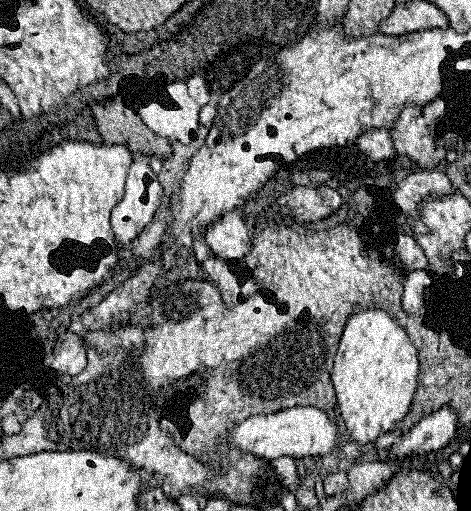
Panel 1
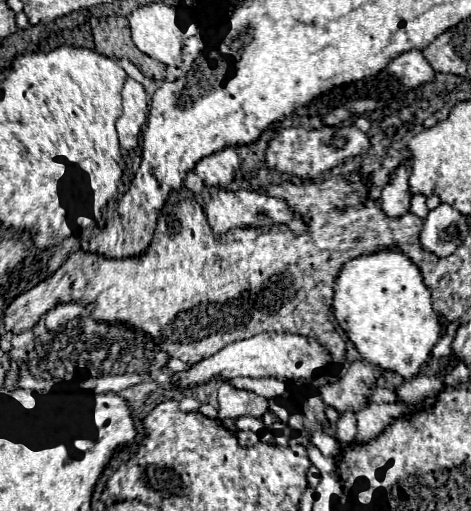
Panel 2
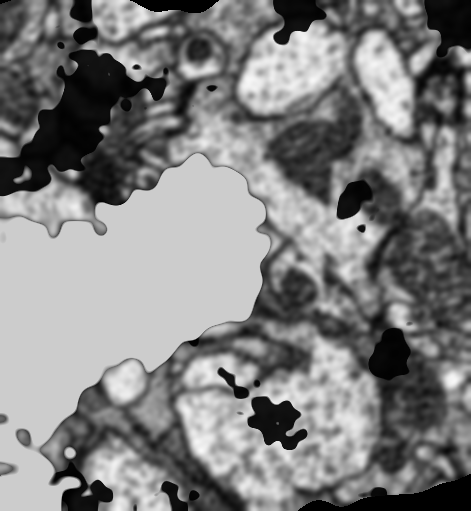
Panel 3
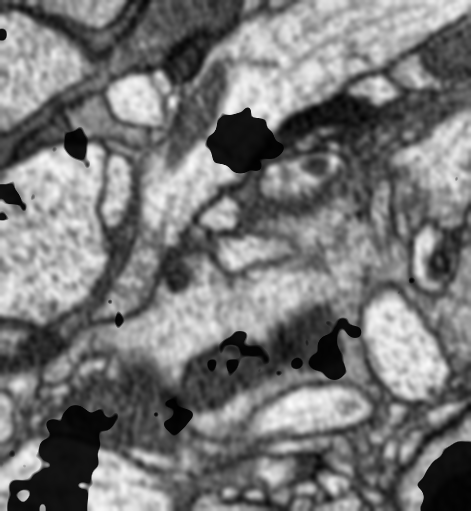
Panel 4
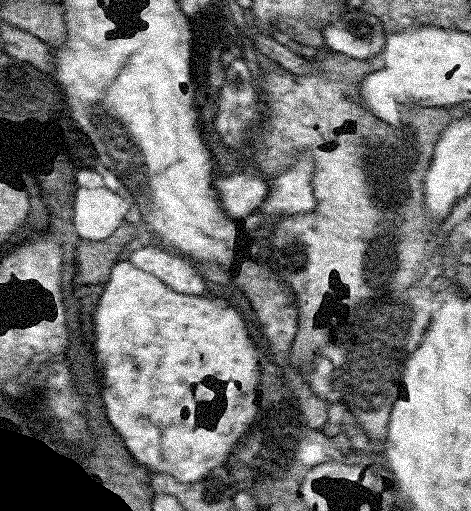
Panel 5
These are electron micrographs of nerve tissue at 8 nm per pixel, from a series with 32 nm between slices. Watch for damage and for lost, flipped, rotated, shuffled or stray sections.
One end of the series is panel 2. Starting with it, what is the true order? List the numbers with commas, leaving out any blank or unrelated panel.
2, 4, 5, 3, 1

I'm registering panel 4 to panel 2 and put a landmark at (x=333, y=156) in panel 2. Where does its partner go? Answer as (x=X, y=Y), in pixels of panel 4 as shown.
(x=318, y=181)

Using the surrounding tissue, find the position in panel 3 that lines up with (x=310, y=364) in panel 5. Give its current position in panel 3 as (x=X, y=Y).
(x=389, y=314)

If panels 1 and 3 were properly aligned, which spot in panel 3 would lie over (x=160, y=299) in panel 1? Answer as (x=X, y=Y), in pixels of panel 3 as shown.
(x=298, y=309)

